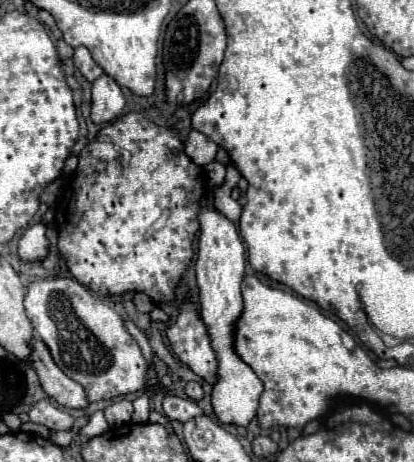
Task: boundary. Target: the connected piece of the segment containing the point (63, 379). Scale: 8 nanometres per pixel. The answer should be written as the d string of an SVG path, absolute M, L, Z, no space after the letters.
M31 340L31 362L37 370L39 382L45 390L47 396L51 396L57 404L65 406L65 408L87 408L89 406L89 398L87 392L83 390L83 386L79 386L75 380L71 380L69 376L65 376L59 366L55 366L47 346L39 340Z

